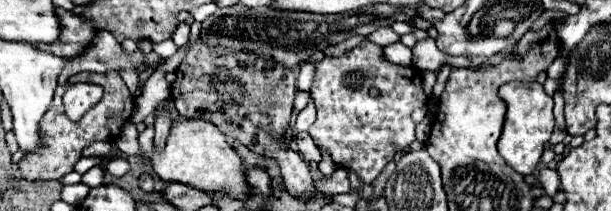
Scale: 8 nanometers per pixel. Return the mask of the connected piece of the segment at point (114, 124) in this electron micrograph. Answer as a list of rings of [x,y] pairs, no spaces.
[[[105,72],[105,74],[75,74],[71,78],[71,84],[75,82],[91,82],[91,84],[99,84],[103,88],[103,98],[89,110],[85,112],[85,116],[77,122],[71,122],[63,110],[63,102],[61,96],[65,92],[65,86],[57,86],[53,102],[47,110],[47,114],[41,118],[41,148],[27,154],[21,162],[19,162],[19,170],[23,174],[25,180],[59,180],[65,174],[73,172],[77,160],[81,158],[81,150],[85,146],[89,146],[91,142],[97,140],[105,140],[105,142],[113,142],[117,138],[117,134],[121,132],[121,126],[125,120],[131,118],[133,108],[135,108],[135,100],[129,92],[129,88],[125,86],[125,82],[121,80],[121,76],[117,72]]]

